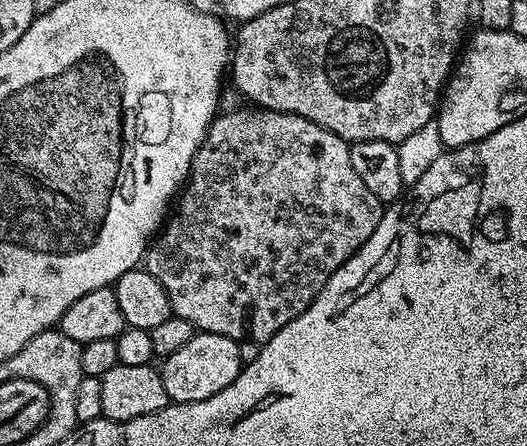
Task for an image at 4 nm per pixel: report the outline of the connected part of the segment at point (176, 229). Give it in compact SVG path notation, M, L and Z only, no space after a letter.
M261 108L253 112L255 114L222 112L210 123L190 165L190 176L177 195L176 205L156 237L147 245L144 259L144 269L152 276L156 276L164 292L168 292L173 317L188 320L188 324L192 324L195 331L228 336L236 343L264 343L272 336L276 336L276 332L280 332L284 324L296 320L296 316L303 314L312 304L312 300L320 296L324 284L328 284L334 273L369 240L372 232L376 232L376 224L380 224L384 209L382 201L365 186L364 180L360 180L356 168L352 168L350 143L328 132L328 128L320 128L320 124L312 124L312 120L304 120L304 116Z

